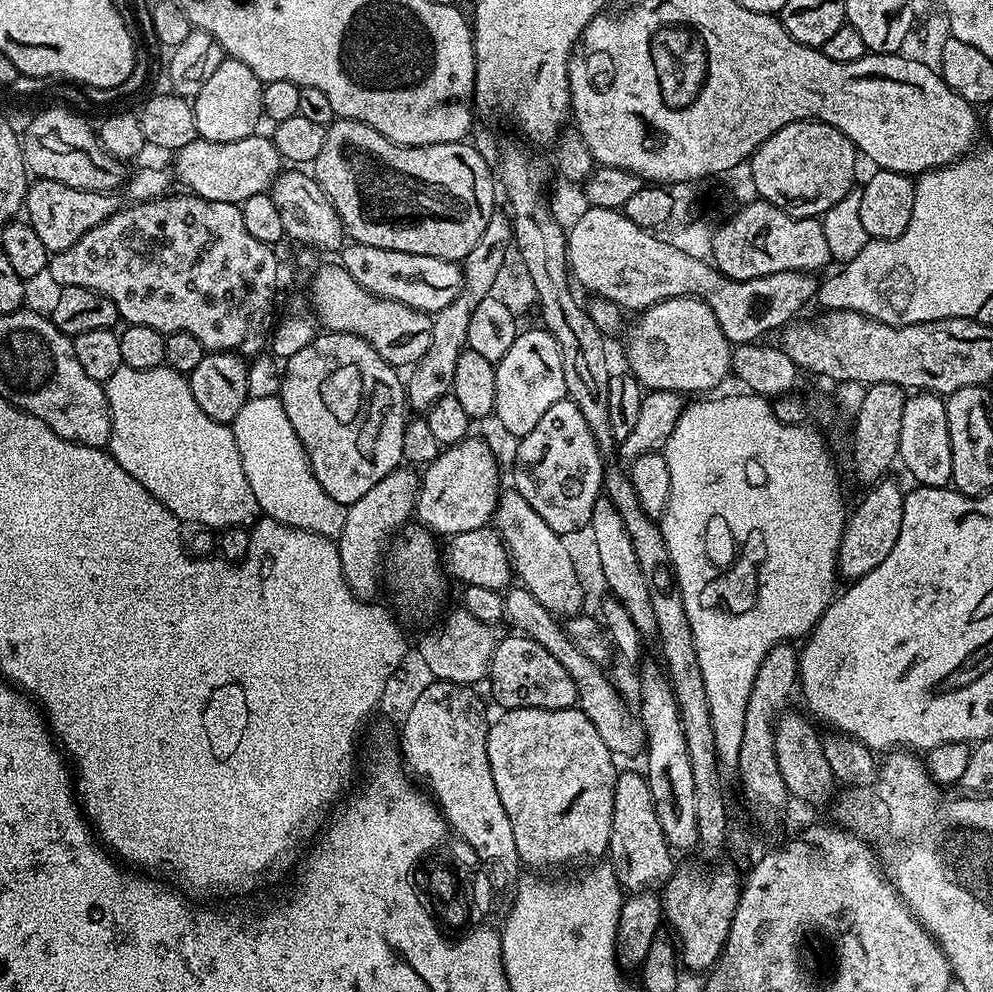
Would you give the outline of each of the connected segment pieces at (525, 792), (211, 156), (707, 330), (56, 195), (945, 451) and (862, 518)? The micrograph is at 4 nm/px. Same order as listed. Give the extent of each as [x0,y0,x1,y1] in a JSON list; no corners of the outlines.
[[488,706,618,868],[174,134,282,205],[628,296,733,394],[23,178,122,254],[898,393,953,488],[837,476,904,581]]

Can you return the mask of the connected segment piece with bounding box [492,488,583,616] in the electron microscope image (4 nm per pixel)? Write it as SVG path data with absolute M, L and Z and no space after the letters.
M514 488L505 489L501 493L492 520L508 552L513 573L519 583L553 615L577 615L582 609L583 592L572 560L557 532L551 530Z

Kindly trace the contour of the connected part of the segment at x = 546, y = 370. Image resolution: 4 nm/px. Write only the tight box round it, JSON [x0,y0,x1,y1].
[494,326,566,438]

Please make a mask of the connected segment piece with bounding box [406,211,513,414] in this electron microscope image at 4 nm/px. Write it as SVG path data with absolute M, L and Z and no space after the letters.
M493 211L484 221L482 238L476 240L474 250L466 254L462 261L464 284L460 288L458 298L450 302L442 310L432 316L432 333L430 334L430 350L422 354L418 363L411 365L409 376L406 376L406 404L413 413L424 414L438 402L438 398L449 395L454 382L454 369L458 367L458 358L463 354L468 343L468 327L470 314L474 314L474 306L491 294L494 278L501 269L502 258L505 257L506 246L513 241L512 222L507 215Z

